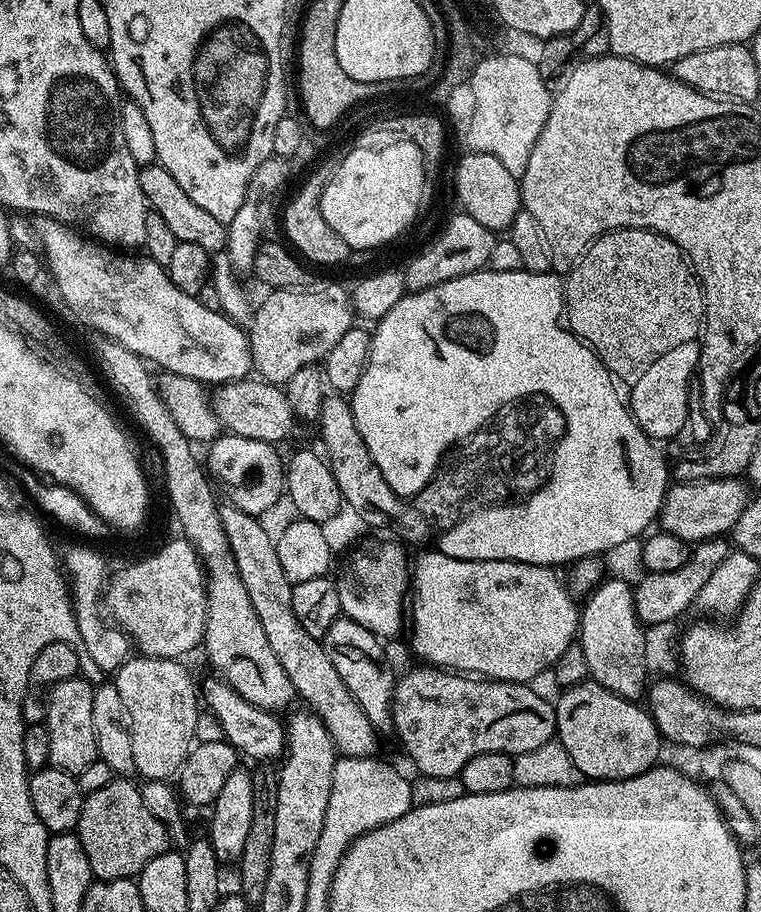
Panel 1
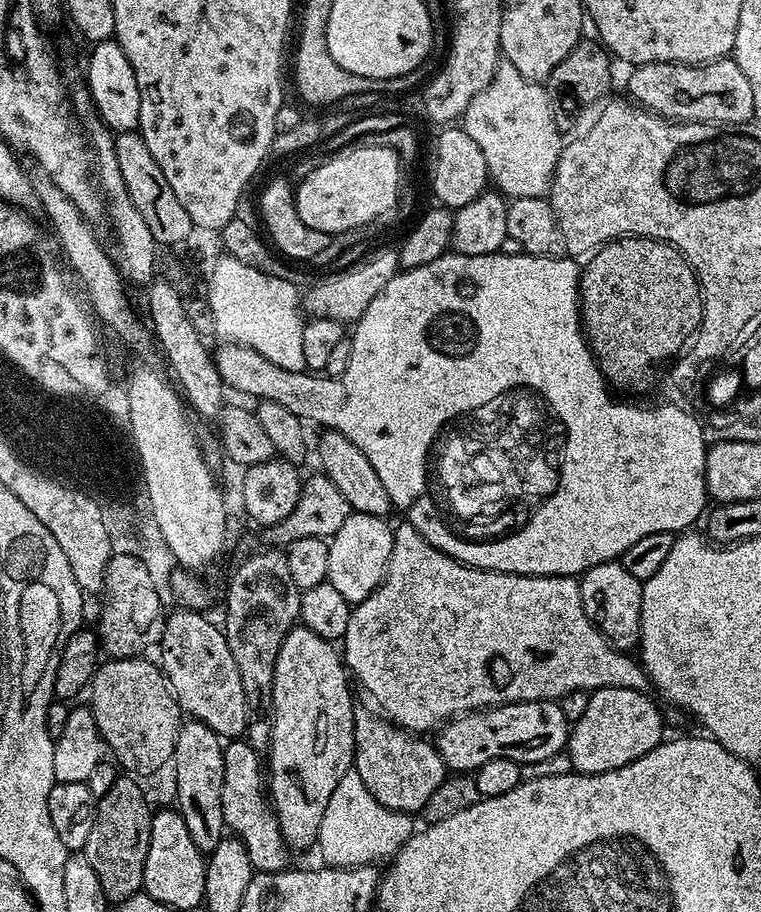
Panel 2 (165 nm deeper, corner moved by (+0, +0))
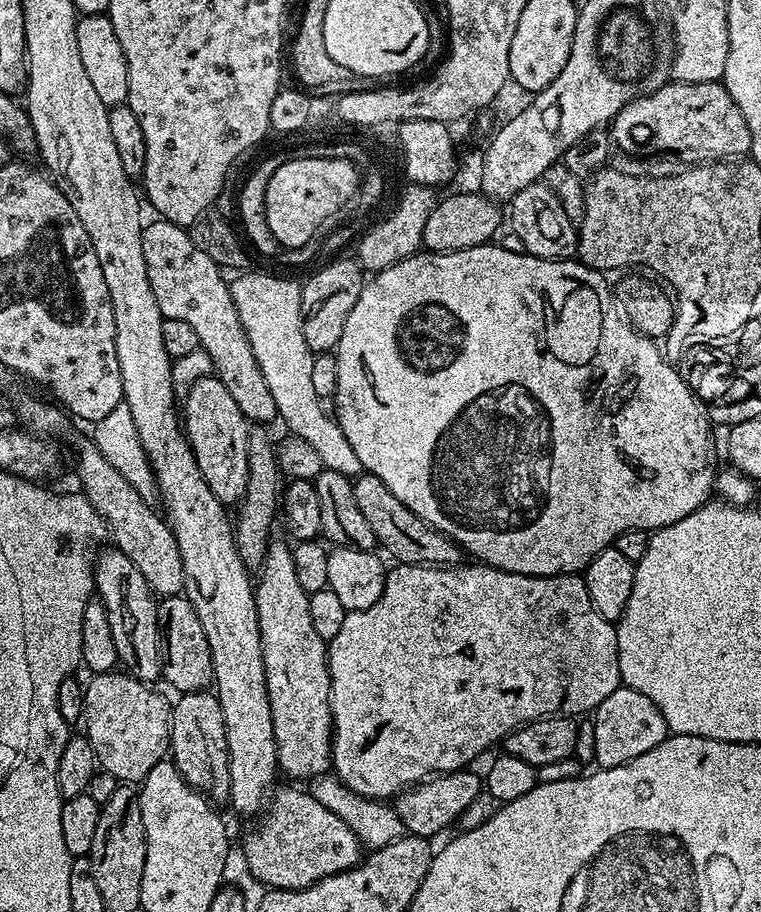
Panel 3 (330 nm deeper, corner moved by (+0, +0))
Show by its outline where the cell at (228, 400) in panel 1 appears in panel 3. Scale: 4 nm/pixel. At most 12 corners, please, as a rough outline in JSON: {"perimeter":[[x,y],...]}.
{"perimeter":[[373,472],[352,480],[377,545],[402,564],[456,566],[460,545]]}

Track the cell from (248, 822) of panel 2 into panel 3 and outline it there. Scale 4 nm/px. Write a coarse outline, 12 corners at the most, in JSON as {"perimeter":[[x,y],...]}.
{"perimeter":[[279,788],[244,836],[272,890],[361,863],[360,840],[311,791]]}

